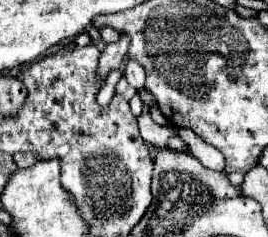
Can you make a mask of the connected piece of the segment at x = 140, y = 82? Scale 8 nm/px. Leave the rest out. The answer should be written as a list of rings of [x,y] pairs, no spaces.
[[[129,61],[125,65],[125,71],[123,71],[125,79],[129,81],[129,85],[133,86],[136,90],[140,90],[145,85],[145,69],[137,63],[137,61]]]

